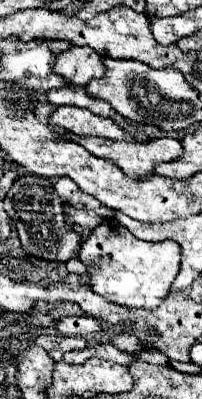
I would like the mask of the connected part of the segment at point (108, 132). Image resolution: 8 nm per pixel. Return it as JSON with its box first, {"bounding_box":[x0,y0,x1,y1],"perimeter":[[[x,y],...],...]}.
{"bounding_box":[49,106,125,140],"perimeter":[[[61,106],[49,116],[49,124],[61,126],[69,132],[83,134],[83,136],[99,136],[109,140],[125,140],[125,132],[115,126],[109,118],[99,118],[89,110],[77,106]]]}

